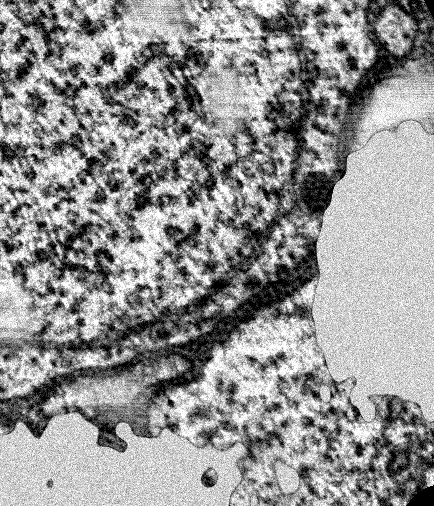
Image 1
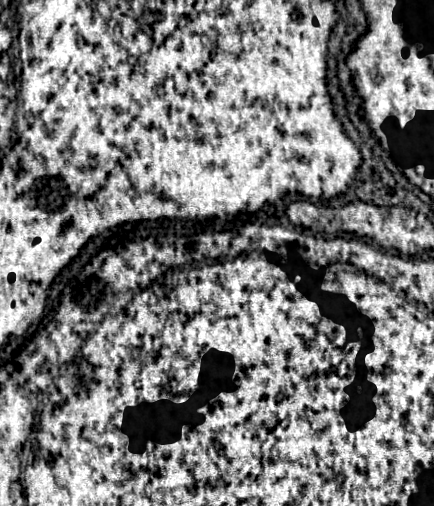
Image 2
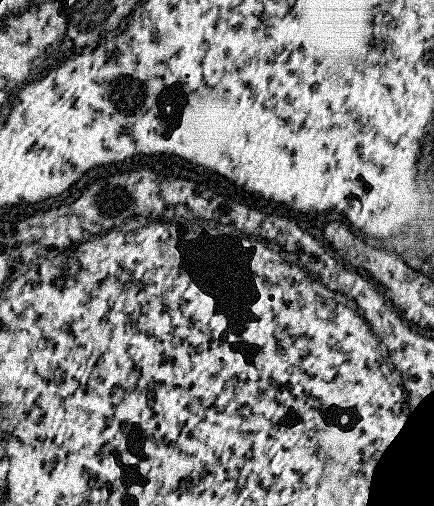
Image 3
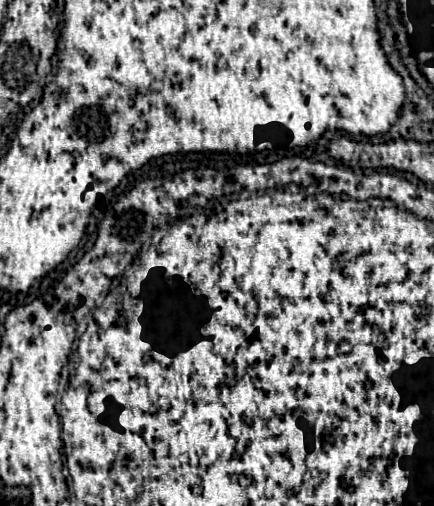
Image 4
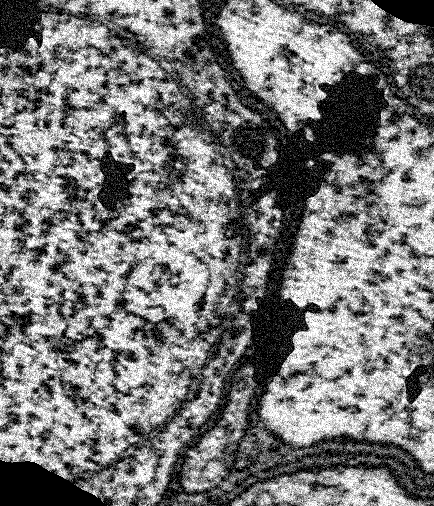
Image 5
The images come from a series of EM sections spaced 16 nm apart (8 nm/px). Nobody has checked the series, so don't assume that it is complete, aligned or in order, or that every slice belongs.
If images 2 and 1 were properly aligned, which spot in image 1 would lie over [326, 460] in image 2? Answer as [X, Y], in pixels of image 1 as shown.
[28, 162]

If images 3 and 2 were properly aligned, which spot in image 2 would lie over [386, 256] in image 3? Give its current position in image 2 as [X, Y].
[355, 209]

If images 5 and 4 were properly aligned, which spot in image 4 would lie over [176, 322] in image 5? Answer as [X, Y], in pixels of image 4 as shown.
[323, 239]

